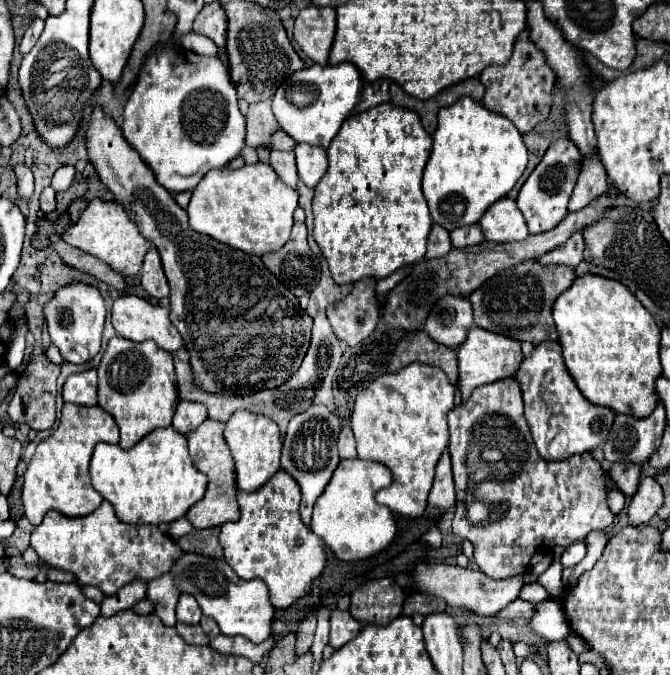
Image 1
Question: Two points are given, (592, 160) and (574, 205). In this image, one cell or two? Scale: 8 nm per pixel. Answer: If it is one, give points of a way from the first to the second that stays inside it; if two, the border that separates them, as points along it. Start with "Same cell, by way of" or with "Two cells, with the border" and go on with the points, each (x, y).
Same cell, by way of (582, 183)

